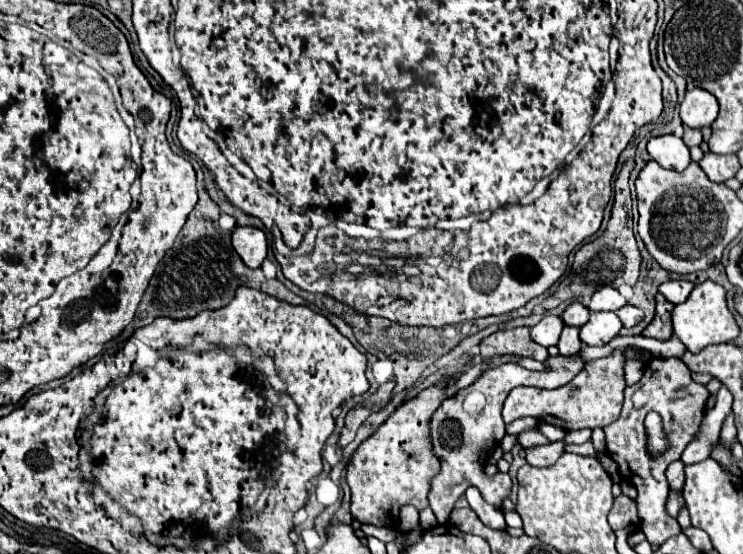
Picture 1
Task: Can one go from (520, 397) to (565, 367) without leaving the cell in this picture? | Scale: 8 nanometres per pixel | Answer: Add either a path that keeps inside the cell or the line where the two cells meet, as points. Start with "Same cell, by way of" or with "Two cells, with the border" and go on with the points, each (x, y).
Two cells, with the border (503, 407), (511, 390), (521, 386), (542, 389), (561, 388), (561, 386), (571, 382), (585, 364)

